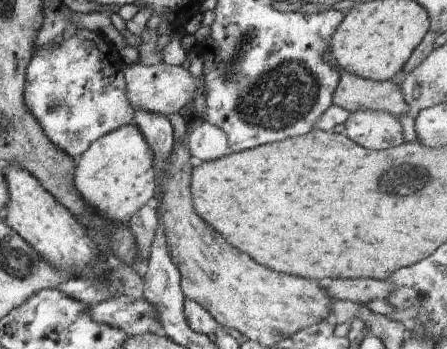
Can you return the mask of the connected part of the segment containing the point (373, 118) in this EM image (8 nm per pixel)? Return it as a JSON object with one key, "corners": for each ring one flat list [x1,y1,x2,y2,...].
{"corners":[[355,111,344,123,344,133,365,148,385,150,403,142,400,119,388,111]]}

